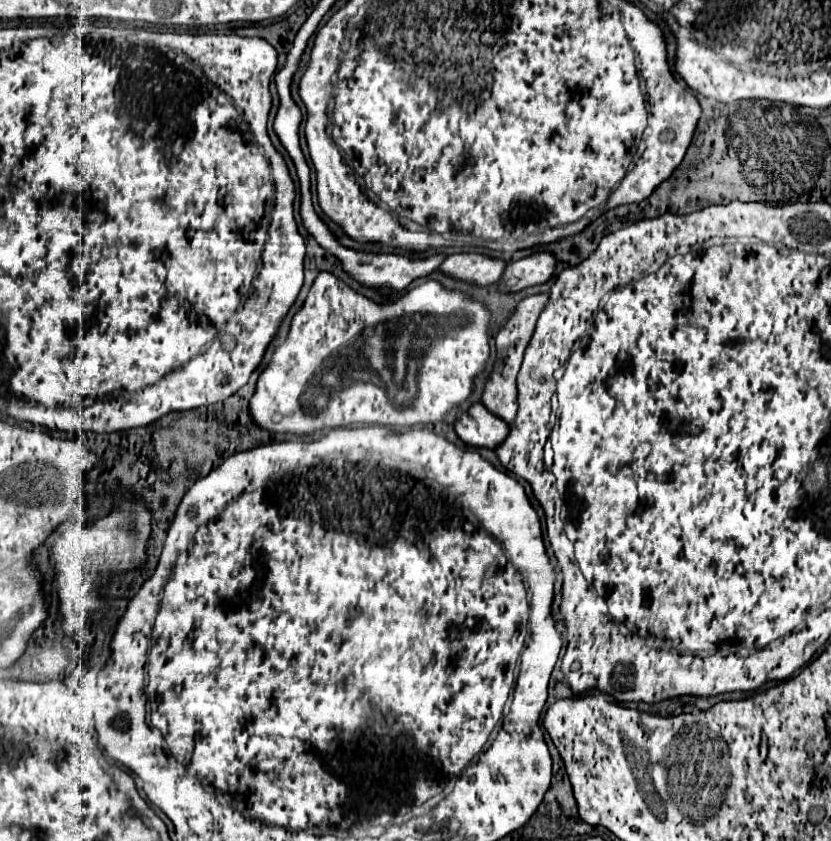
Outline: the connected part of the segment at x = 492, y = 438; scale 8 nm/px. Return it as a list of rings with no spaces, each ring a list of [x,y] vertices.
[[[475,404],[455,422],[455,432],[469,446],[495,450],[509,436],[509,424],[491,414],[483,404]]]

